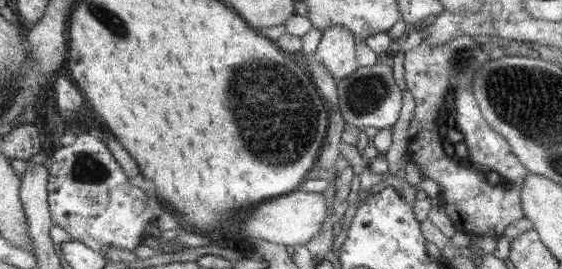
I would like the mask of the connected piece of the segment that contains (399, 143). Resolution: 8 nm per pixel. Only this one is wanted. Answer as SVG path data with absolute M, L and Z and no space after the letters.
M408 88L404 92L404 107L401 108L400 119L392 128L392 142L389 149L384 153L384 159L387 161L389 172L393 173L399 168L404 168L408 163L407 156L407 138L408 120L413 114L413 97L409 94Z

